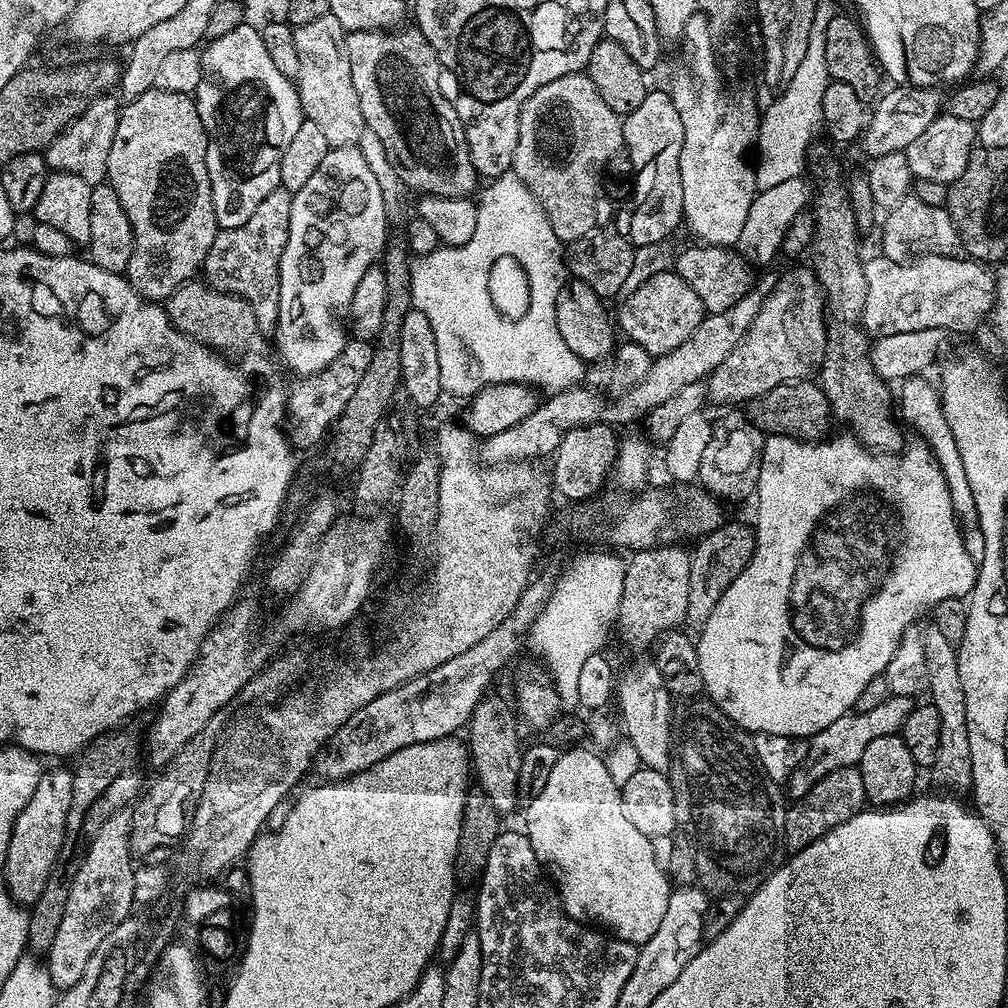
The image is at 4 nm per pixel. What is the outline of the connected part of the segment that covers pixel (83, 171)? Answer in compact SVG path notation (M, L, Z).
M115 95L99 96L80 115L75 116L55 138L43 149L44 160L52 172L65 172L82 178L82 182L91 184L105 183L108 179L110 146L114 142L114 130L118 130L121 101Z

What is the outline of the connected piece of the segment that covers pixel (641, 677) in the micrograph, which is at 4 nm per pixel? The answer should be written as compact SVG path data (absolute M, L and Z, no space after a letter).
M655 663L640 664L633 672L626 673L624 677L621 675L614 689L614 700L620 703L618 720L623 735L638 752L641 765L667 773L672 764L674 697L666 690L666 682L662 682L662 674L658 674Z

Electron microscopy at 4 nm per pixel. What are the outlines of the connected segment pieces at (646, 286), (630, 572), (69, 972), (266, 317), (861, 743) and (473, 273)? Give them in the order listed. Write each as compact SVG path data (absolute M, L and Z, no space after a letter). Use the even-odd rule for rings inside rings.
M675 270L656 272L630 292L619 301L620 313L615 313L615 323L619 331L621 328L628 335L625 337L631 343L642 346L642 350L646 350L653 358L682 346L682 342L686 342L686 338L694 334L706 315L698 294L694 294L694 290L690 290L690 286L682 282Z
M679 543L632 552L624 566L622 602L615 627L628 648L651 649L664 632L679 629L686 621L686 601L690 598L690 552Z
M131 807L110 814L110 818L98 826L98 834L94 834L82 866L78 866L78 874L74 874L70 898L66 902L66 915L58 926L54 946L50 946L46 954L46 967L57 989L74 986L74 982L82 978L94 950L102 946L102 938L106 938L106 934L110 934L118 922L133 915L135 867L134 853L130 846L131 829Z
M275 188L262 202L258 210L250 214L242 226L217 231L214 246L204 259L202 276L211 287L231 296L241 296L254 310L261 333L275 329L278 318L278 294L280 293L280 263L282 250L286 250L286 238L290 234L290 210L293 193L285 188Z
M889 695L888 700L874 710L865 712L853 710L847 716L838 718L838 722L830 722L826 730L808 740L806 758L802 758L802 762L792 771L792 777L786 782L787 795L792 800L800 800L816 783L826 778L826 774L831 774L833 770L857 767L862 758L862 750L866 750L866 746L870 746L874 738L894 736L899 733L912 707L914 707L913 697Z
M505 174L493 179L492 184L478 196L476 209L478 223L474 230L474 238L466 242L466 246L445 248L439 246L432 253L416 256L411 261L410 290L412 291L412 307L422 310L430 318L430 326L434 329L434 342L438 342L438 367L442 374L442 386L447 395L471 398L485 384L501 384L502 382L518 382L531 384L545 393L561 392L567 388L577 387L584 376L586 361L578 358L566 342L562 342L562 334L558 334L556 325L556 299L566 283L566 252L562 241L554 234L546 214L540 203L526 190L526 186L514 174ZM506 255L516 259L524 272L528 273L529 306L517 320L510 322L512 336L504 340L504 316L496 320L497 307L489 293L489 277L491 267L498 258Z

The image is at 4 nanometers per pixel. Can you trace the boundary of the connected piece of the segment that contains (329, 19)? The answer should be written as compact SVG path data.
M326 15L297 27L294 46L298 50L298 76L294 83L300 95L301 113L322 129L329 148L347 148L359 141L364 129L358 90L350 78L350 54L346 50L346 33L338 18Z

